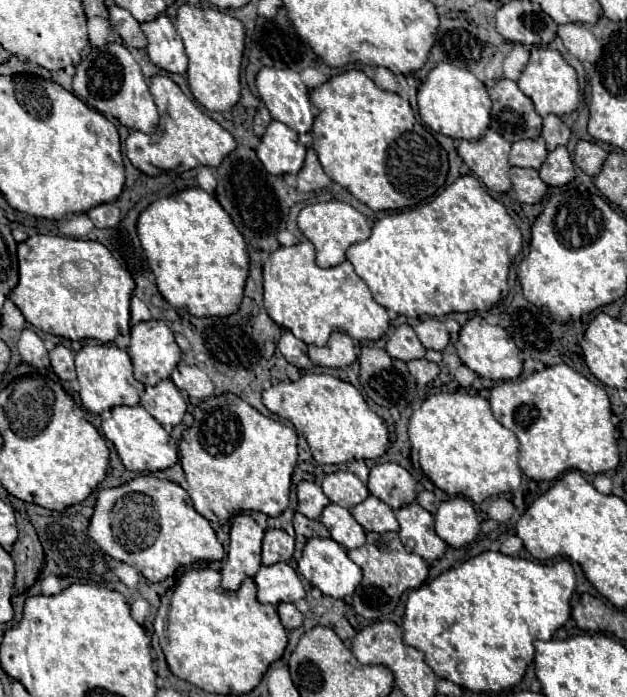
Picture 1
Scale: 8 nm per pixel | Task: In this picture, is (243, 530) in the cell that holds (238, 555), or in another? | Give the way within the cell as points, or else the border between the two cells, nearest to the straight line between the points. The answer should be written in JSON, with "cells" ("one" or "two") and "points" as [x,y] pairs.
{"cells":"one","points":[[243,540]]}

